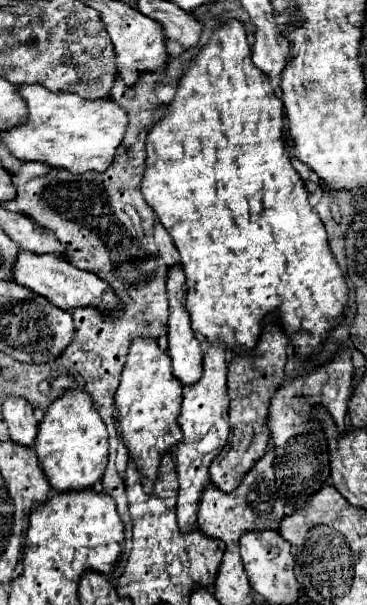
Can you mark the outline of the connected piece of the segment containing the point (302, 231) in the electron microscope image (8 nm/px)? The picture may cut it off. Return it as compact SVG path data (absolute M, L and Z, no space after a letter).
M226 19L224 25L216 27L216 31L212 31L210 41L192 59L192 65L186 69L186 73L178 81L174 101L164 107L162 117L148 131L148 139L146 139L146 169L144 169L144 177L142 177L142 193L144 193L144 199L148 201L148 205L156 211L160 223L166 227L166 231L174 239L176 249L180 251L180 261L182 261L182 269L186 273L186 285L188 285L186 309L192 317L192 329L210 341L224 341L236 353L246 353L256 347L256 341L262 331L262 319L268 313L276 311L278 321L282 321L286 335L292 339L292 343L296 347L296 353L308 355L308 353L316 351L320 347L320 343L324 341L326 333L342 321L344 309L348 305L346 281L344 281L342 269L338 267L338 263L328 247L326 229L324 229L318 213L314 213L314 209L310 207L304 181L300 179L300 175L296 173L296 169L292 167L292 163L288 159L284 137L282 137L282 125L284 125L282 117L284 117L282 101L274 95L274 89L272 89L268 77L264 77L264 73L260 73L252 65L252 51L248 45L244 25L236 19Z

